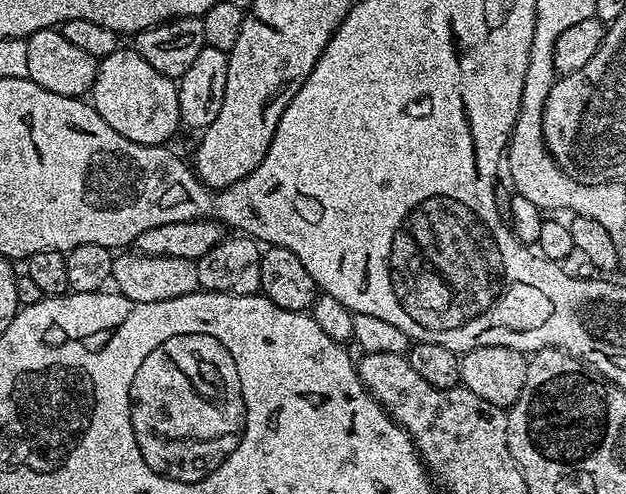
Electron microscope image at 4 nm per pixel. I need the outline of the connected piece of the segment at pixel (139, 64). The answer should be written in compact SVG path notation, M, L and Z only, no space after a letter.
M119 49L99 62L94 86L90 88L88 95L94 111L100 113L106 124L116 129L116 133L124 137L128 143L139 143L154 149L165 144L162 143L165 139L172 138L174 130L179 130L180 101L177 82L164 77L164 73L156 73L156 69L152 69L152 65L148 65L148 61L144 61L144 57L140 57L132 49Z

